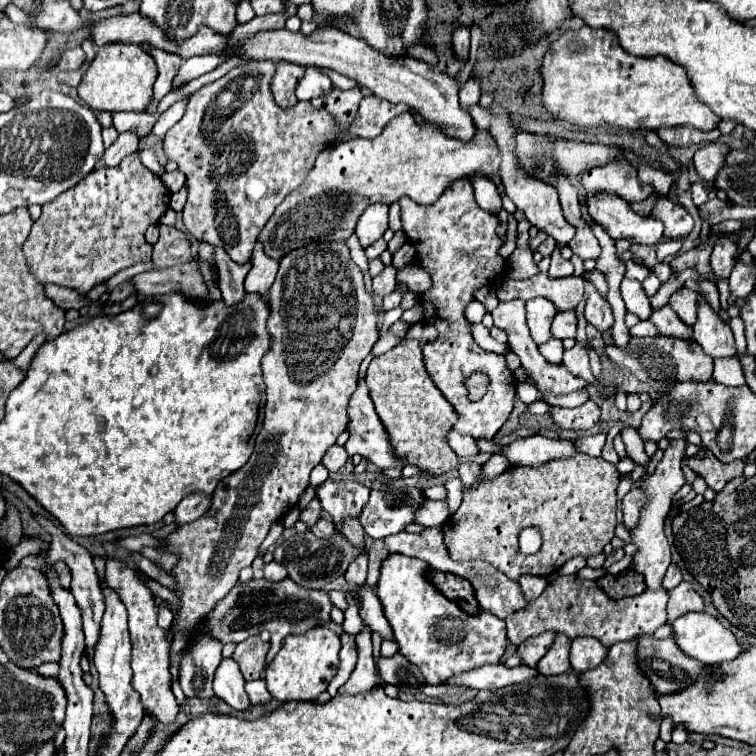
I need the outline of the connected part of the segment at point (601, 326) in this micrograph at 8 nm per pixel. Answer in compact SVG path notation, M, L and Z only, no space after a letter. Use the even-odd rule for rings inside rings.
M585 279L585 295L587 295L585 319L589 323L593 323L599 333L603 333L605 329L609 329L613 325L611 307L609 307L607 299L601 297L601 293L595 289L595 285L589 279Z

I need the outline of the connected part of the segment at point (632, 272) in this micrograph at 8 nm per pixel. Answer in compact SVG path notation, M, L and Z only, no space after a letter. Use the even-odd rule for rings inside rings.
M627 261L625 263L625 277L627 279L637 279L637 281L643 281L645 277L647 277L647 273L649 273L649 269L645 267L645 265L639 265L639 263L635 263L635 261Z

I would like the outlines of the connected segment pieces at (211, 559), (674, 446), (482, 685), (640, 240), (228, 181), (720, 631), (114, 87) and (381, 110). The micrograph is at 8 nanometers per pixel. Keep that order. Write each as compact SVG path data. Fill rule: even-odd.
M309 243L303 249L287 253L287 257L281 259L279 273L267 293L267 299L271 305L267 329L273 337L273 345L261 361L263 381L267 385L267 403L265 421L257 437L255 451L239 471L231 473L217 485L211 499L211 509L203 517L177 527L163 539L163 545L157 547L161 553L173 553L179 557L171 571L165 571L157 563L155 567L175 581L175 589L171 591L177 597L179 609L175 611L173 627L183 633L185 639L191 639L179 665L179 683L187 697L213 697L211 681L217 665L221 663L223 643L215 641L215 637L211 637L207 631L207 613L211 613L211 609L233 589L233 585L237 585L239 571L249 567L257 557L257 549L269 535L271 525L283 519L283 515L297 505L301 493L309 487L311 469L321 463L325 451L335 445L337 437L345 431L347 405L351 393L357 389L359 365L377 341L377 313L373 299L365 291L363 273L353 263L345 243Z
M681 439L671 441L671 445L665 449L665 455L663 455L661 463L657 465L657 469L651 475L641 477L637 481L637 487L647 495L649 501L641 509L641 515L639 515L637 525L633 529L629 529L629 533L631 533L631 543L637 547L637 553L633 555L635 571L645 577L645 585L647 585L649 591L663 589L661 587L663 573L671 565L671 547L669 547L669 541L665 537L663 525L665 525L665 519L667 519L667 515L671 511L673 495L685 485L685 475L683 475L683 469L681 469L681 461L685 457L685 445L687 443L681 441Z
M503 663L499 665L483 665L479 669L461 673L459 677L453 677L449 683L455 685L467 685L471 689L503 689L507 685L515 685L515 683L523 683L529 681L531 677L537 677L537 669L531 669L527 665L519 665L519 667L505 667Z
M615 193L587 195L589 217L599 221L613 239L627 239L637 245L657 245L663 239L663 223L637 215L627 201Z
M251 61L231 69L221 79L201 87L189 97L185 115L173 125L165 139L163 151L169 161L179 165L187 181L187 203L183 209L183 223L197 241L221 245L235 263L247 263L261 233L263 225L273 215L275 207L303 183L315 157L339 143L341 129L333 123L333 117L323 109L315 109L311 103L297 103L293 107L279 107L271 95L271 79L275 75L273 61Z
M685 613L675 619L673 637L687 655L705 665L733 661L743 653L737 637L707 613Z
M105 45L103 49L97 49L97 55L85 71L77 93L79 99L93 111L145 111L153 95L155 79L155 61L139 45Z
M369 95L361 101L357 117L353 119L349 133L351 137L367 137L373 139L377 137L391 119L395 119L397 115L409 111L407 105L395 105L389 101L383 101L375 95Z

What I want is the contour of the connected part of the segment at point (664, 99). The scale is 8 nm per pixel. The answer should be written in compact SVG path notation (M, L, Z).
M583 25L577 31L565 31L551 43L541 67L541 101L553 119L581 127L609 125L615 129L651 129L691 125L709 131L719 123L713 111L697 101L685 69L671 59L637 57L621 49L619 39L607 29Z

